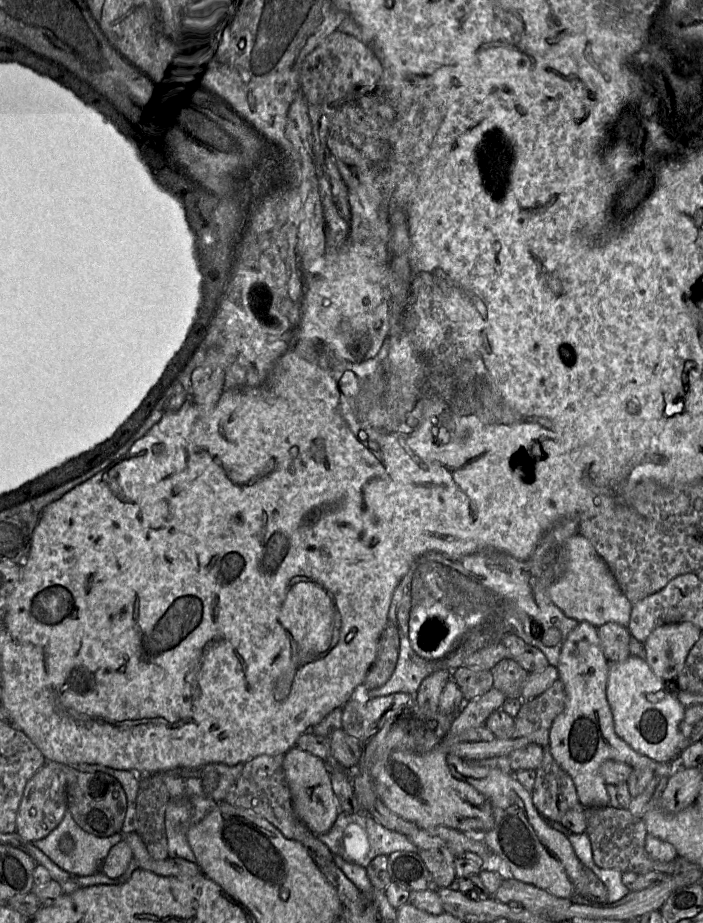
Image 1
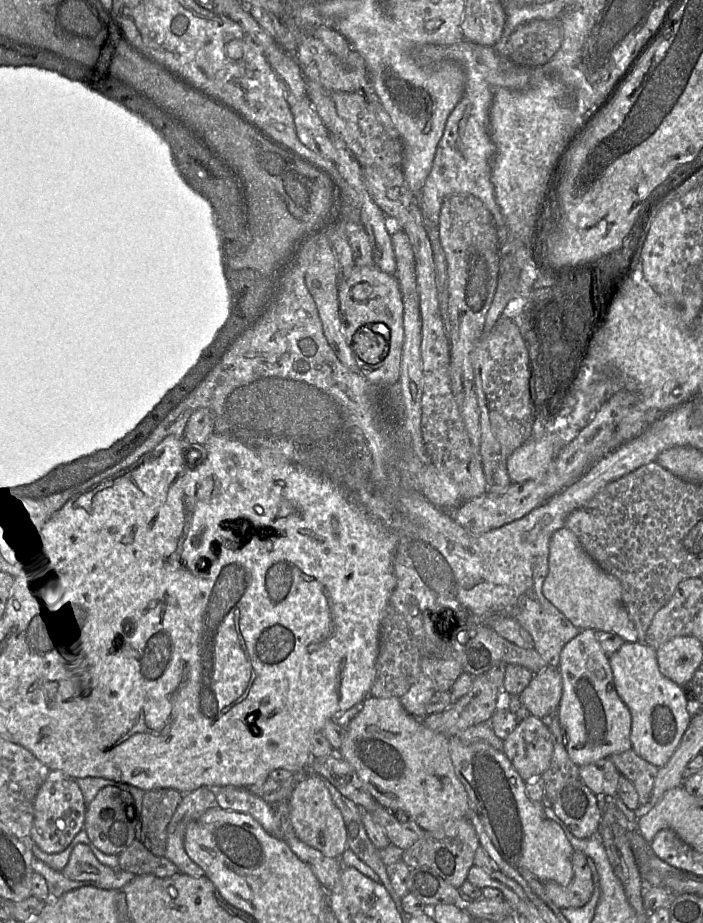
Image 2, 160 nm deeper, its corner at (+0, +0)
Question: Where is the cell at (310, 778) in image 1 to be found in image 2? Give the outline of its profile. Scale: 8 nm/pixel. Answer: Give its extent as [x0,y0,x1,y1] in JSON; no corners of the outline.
[289,773,348,859]

